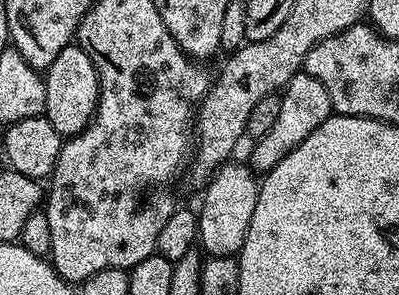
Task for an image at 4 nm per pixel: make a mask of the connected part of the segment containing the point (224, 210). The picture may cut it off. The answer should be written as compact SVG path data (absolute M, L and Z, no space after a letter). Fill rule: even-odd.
M226 162L217 168L212 179L204 188L205 196L201 199L201 209L197 214L196 242L206 256L227 255L236 257L241 254L241 246L247 237L251 225L251 213L255 213L258 180L248 166L241 163Z

